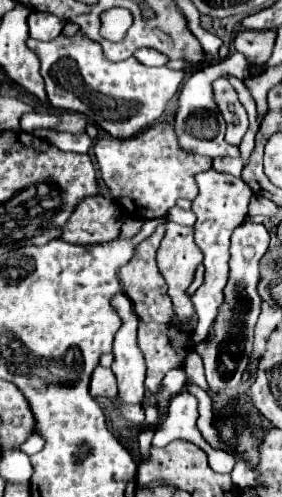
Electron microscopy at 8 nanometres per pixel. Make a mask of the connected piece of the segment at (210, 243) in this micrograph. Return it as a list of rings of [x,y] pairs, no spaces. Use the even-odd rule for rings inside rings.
[[[213,169],[195,175],[195,181],[199,185],[199,195],[193,201],[193,213],[197,215],[195,245],[205,255],[205,261],[203,261],[205,281],[193,295],[193,305],[195,305],[195,313],[199,315],[199,325],[189,340],[189,347],[201,343],[207,337],[209,327],[211,327],[213,319],[217,317],[217,307],[221,307],[221,299],[223,299],[225,279],[229,279],[229,265],[227,265],[227,261],[229,261],[229,239],[231,239],[233,229],[245,221],[247,205],[249,205],[249,199],[253,197],[249,185],[245,185],[239,177],[223,175],[223,173],[217,173]]]

